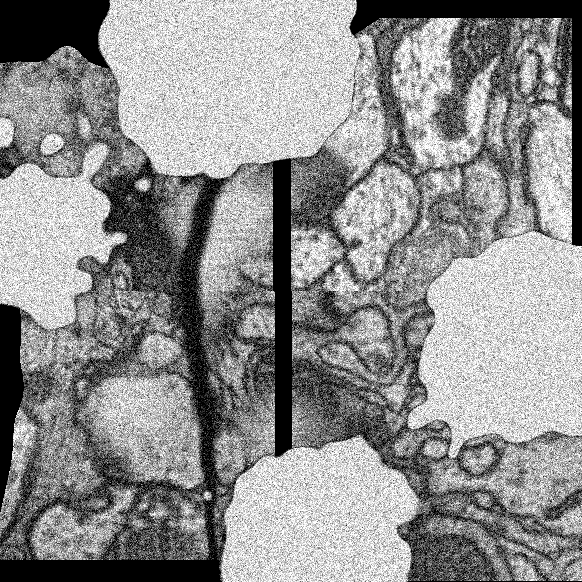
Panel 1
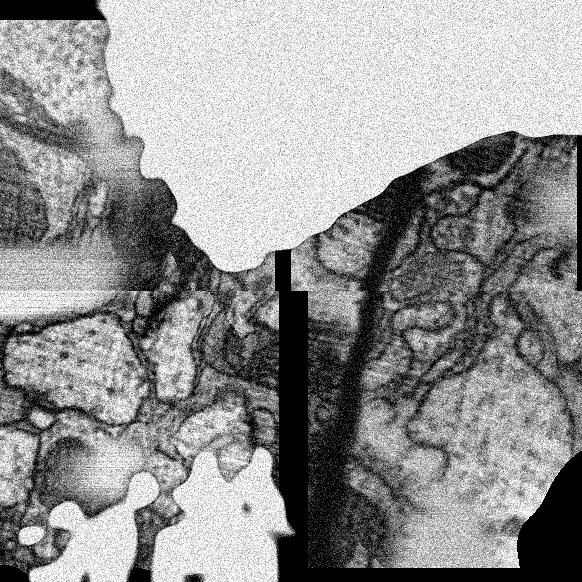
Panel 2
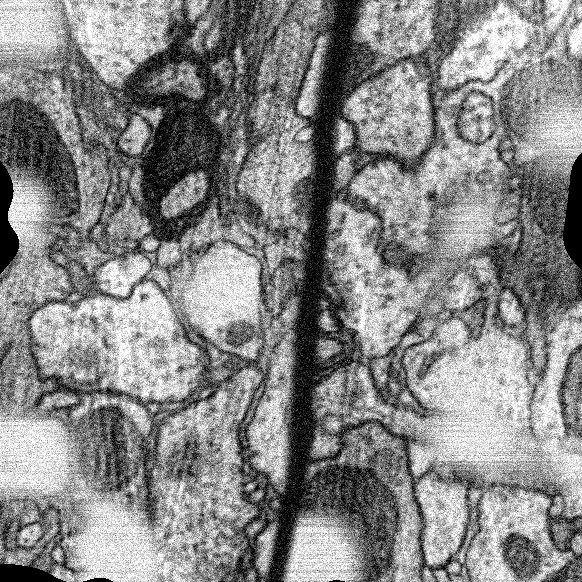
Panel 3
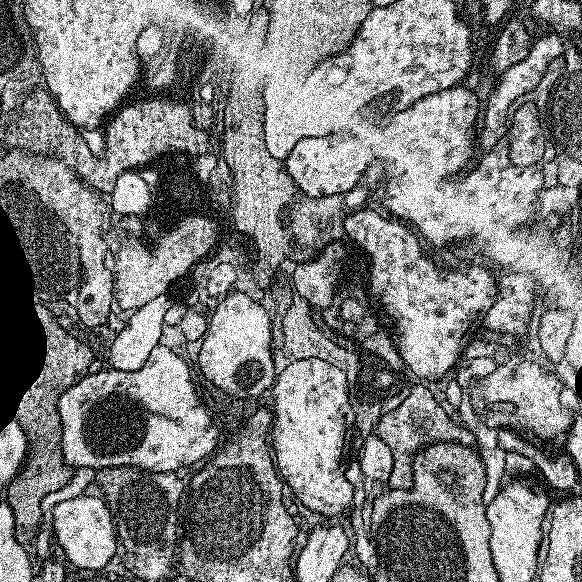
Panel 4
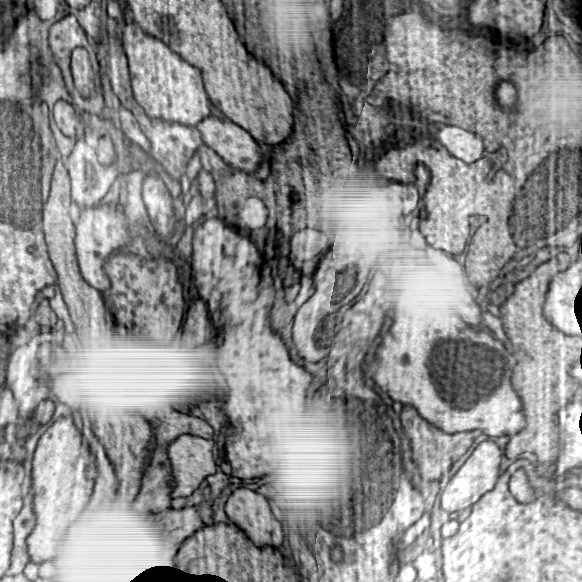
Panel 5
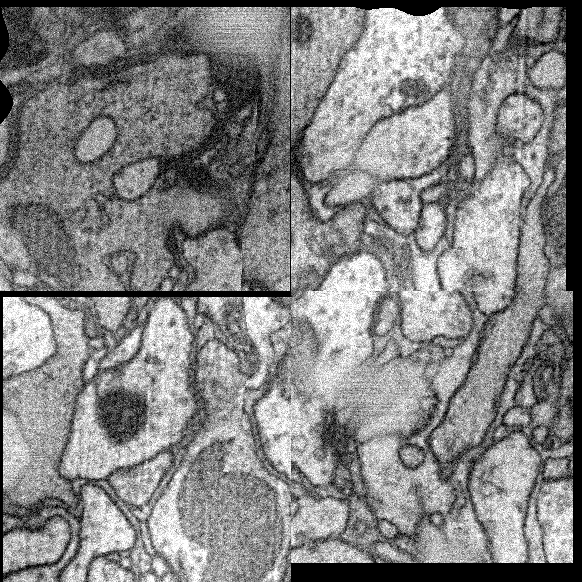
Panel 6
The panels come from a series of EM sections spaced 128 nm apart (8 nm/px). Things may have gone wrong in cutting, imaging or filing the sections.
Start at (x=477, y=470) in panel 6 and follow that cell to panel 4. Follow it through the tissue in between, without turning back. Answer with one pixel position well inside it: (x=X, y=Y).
(x=514, y=519)

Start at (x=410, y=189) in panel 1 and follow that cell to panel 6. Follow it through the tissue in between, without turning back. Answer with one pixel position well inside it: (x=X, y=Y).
(x=405, y=147)

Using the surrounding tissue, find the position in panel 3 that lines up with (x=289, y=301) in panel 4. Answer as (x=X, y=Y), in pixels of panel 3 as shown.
(x=291, y=264)

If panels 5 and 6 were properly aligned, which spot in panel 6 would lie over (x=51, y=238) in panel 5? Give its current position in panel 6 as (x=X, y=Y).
(x=537, y=285)

